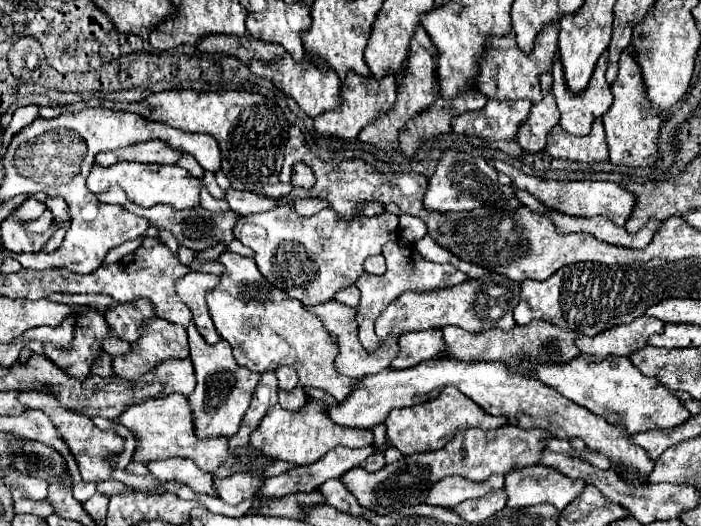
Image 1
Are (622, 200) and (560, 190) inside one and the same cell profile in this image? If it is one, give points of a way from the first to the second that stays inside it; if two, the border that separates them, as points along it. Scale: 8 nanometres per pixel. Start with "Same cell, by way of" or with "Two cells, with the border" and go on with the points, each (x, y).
Same cell, by way of (591, 197)

